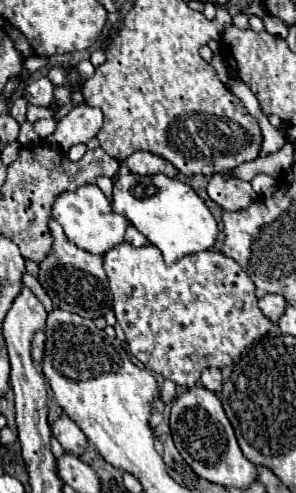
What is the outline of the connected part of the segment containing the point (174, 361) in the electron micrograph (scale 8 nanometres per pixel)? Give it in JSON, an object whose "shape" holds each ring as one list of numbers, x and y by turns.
{"shape":[[121,242,103,254,103,268,113,294,113,312,125,332,131,354,141,360,145,368,175,384,195,386,205,368,231,364,249,344,271,330,271,322,257,310,253,282,237,262,225,258,221,252,205,250,167,264,161,252,151,244,135,248,133,244]]}

